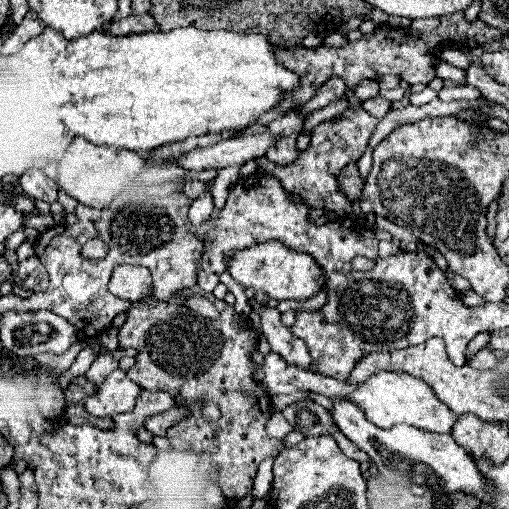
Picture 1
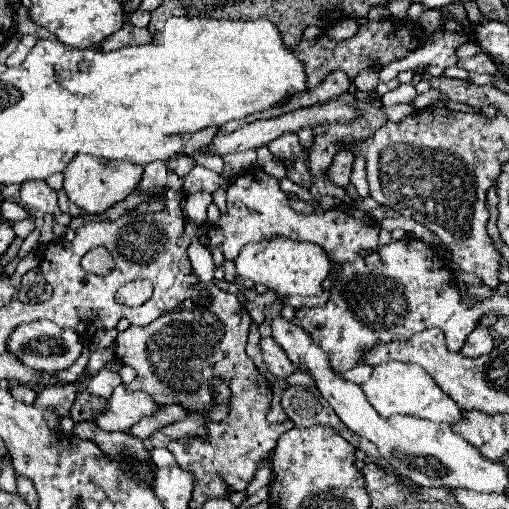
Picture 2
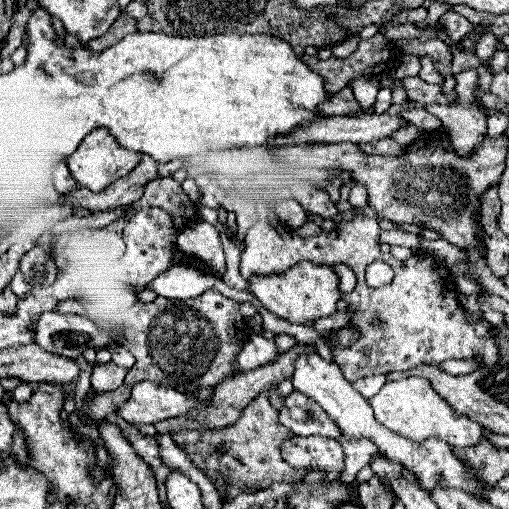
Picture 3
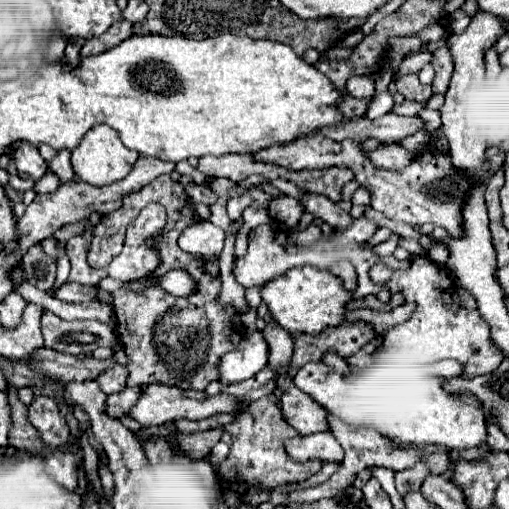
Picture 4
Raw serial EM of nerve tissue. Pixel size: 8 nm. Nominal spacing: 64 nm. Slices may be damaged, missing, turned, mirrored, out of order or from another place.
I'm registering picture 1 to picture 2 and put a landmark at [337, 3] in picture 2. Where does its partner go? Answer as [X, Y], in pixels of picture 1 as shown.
[338, 15]

